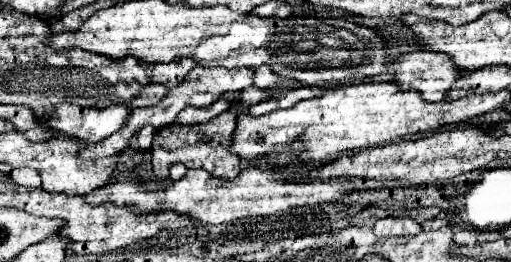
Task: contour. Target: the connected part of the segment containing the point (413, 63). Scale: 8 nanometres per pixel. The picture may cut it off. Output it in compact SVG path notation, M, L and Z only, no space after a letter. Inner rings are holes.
M415 50L391 60L389 72L395 74L401 90L419 90L427 102L445 100L451 84L465 76L453 70L453 58L449 54L431 50Z

